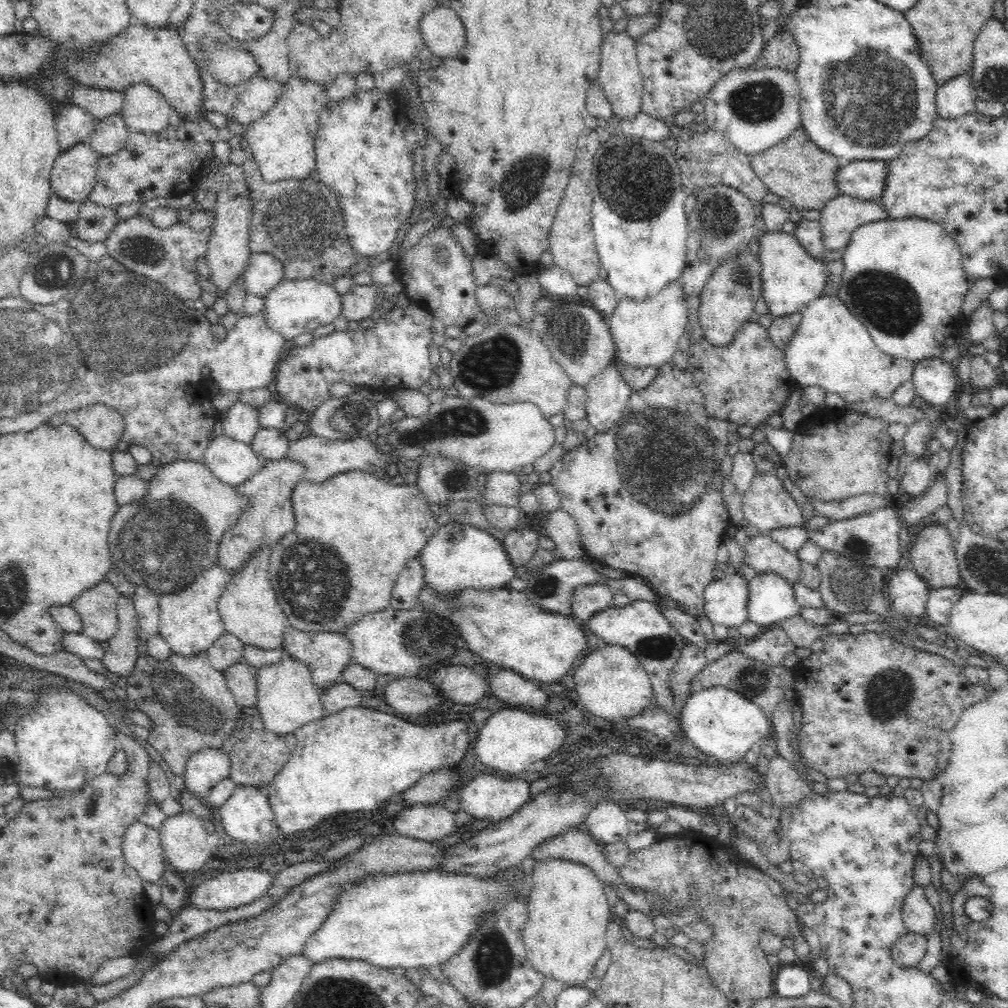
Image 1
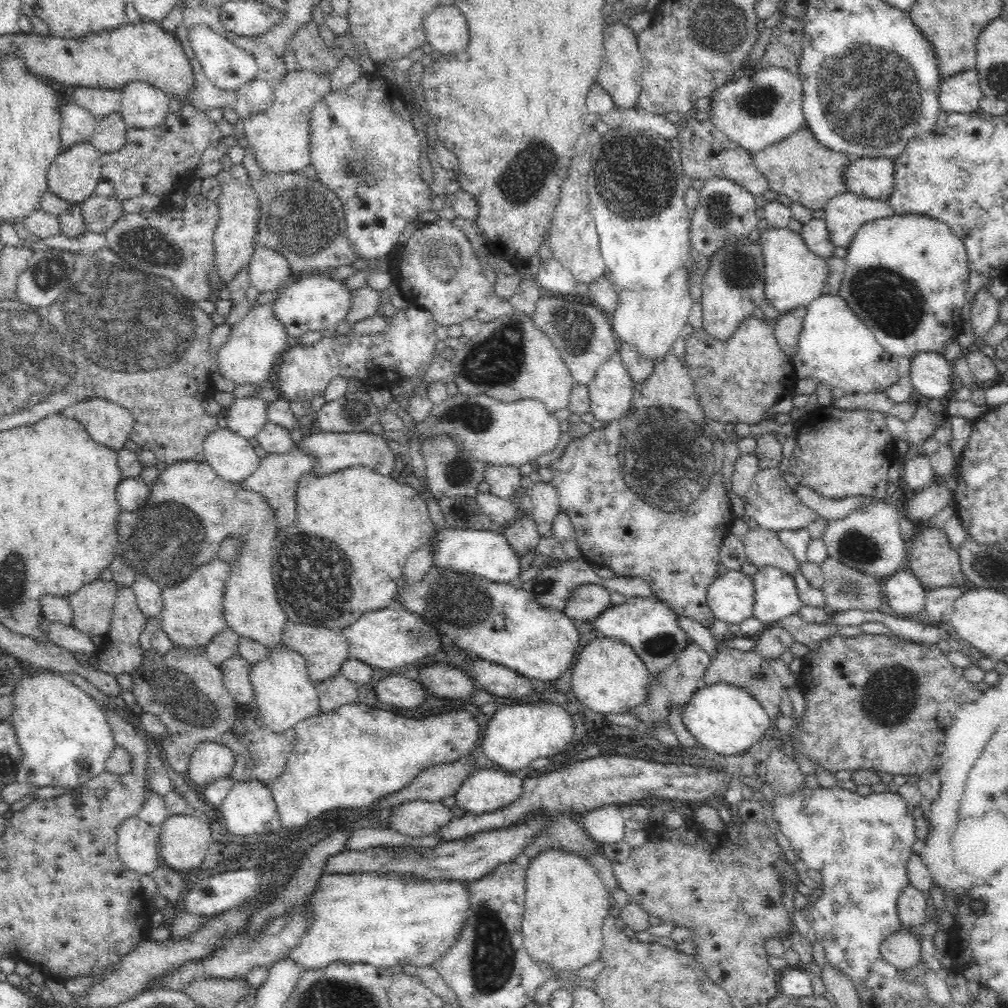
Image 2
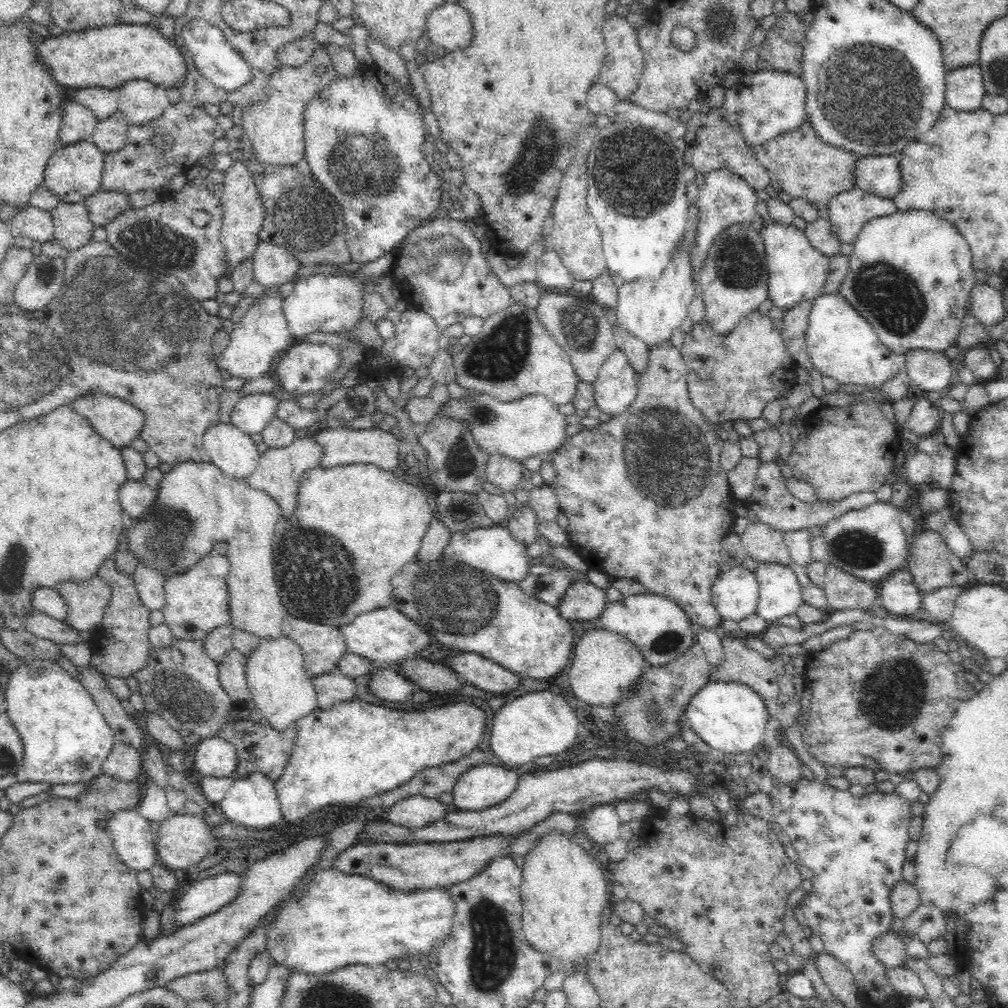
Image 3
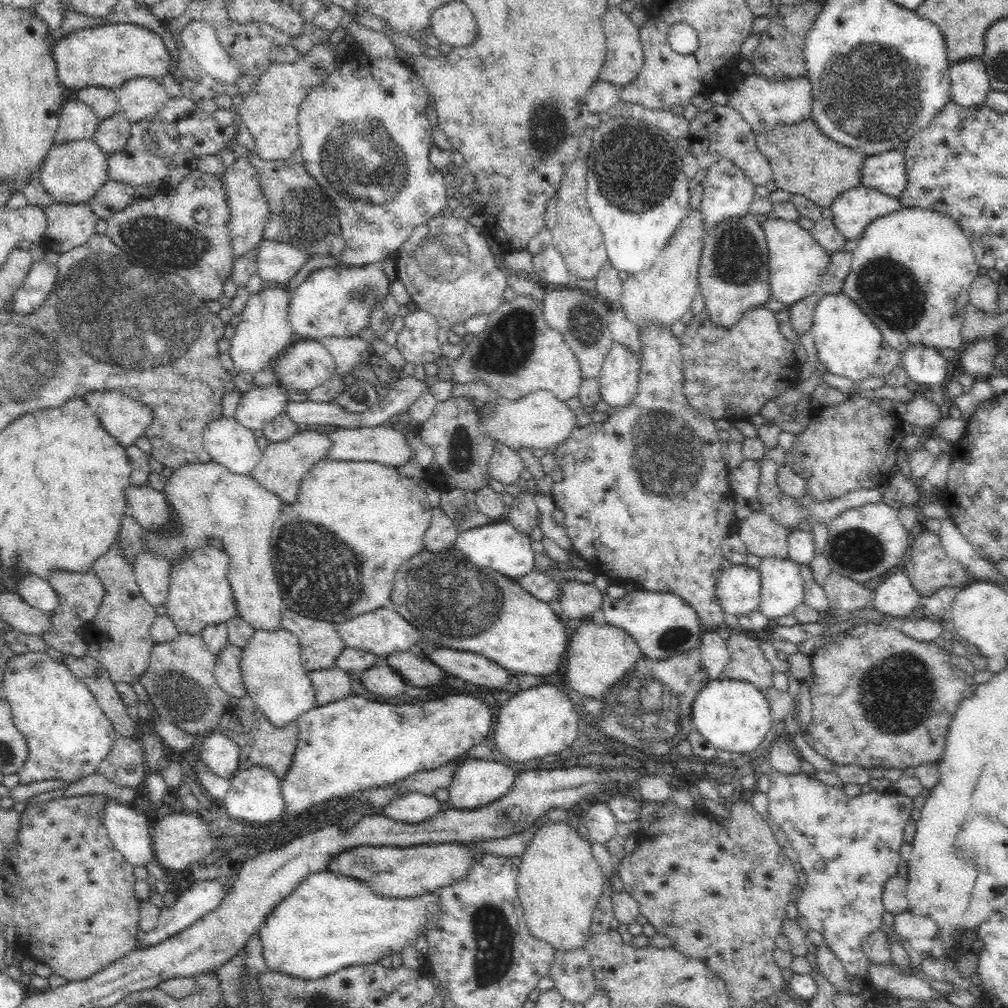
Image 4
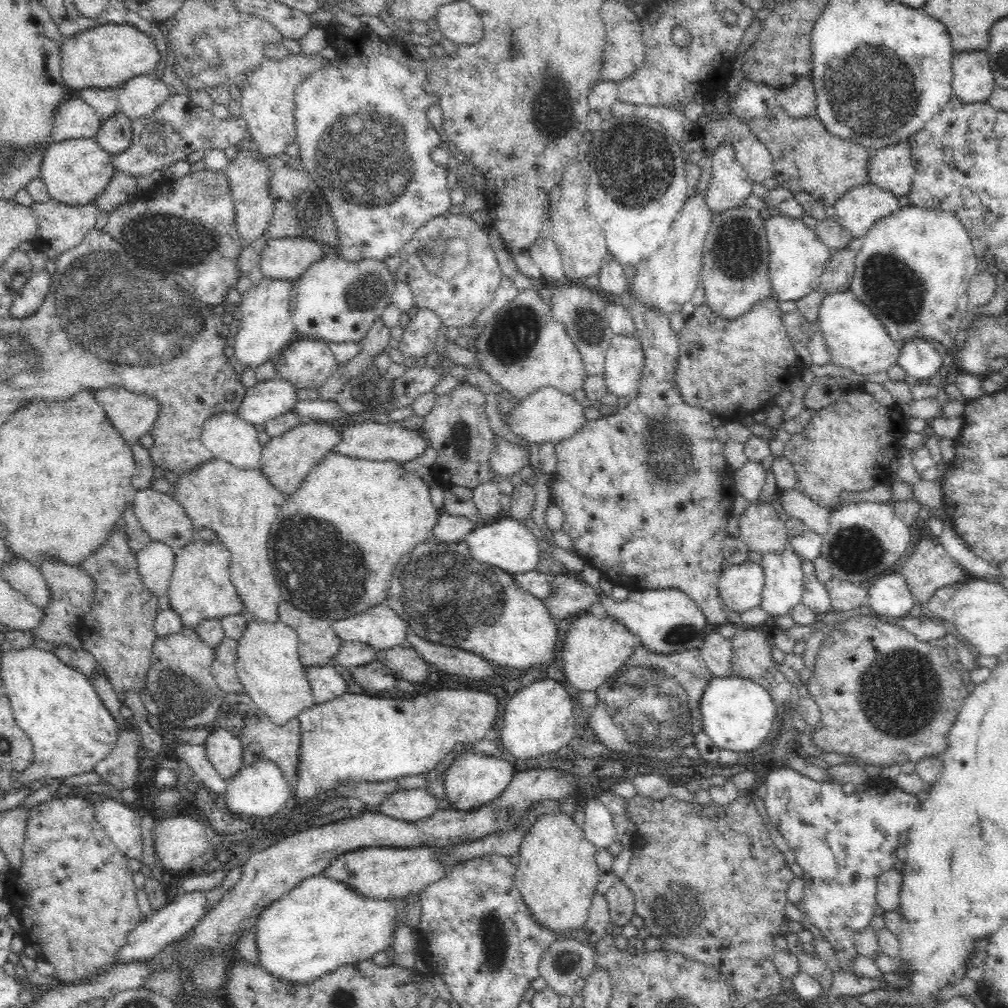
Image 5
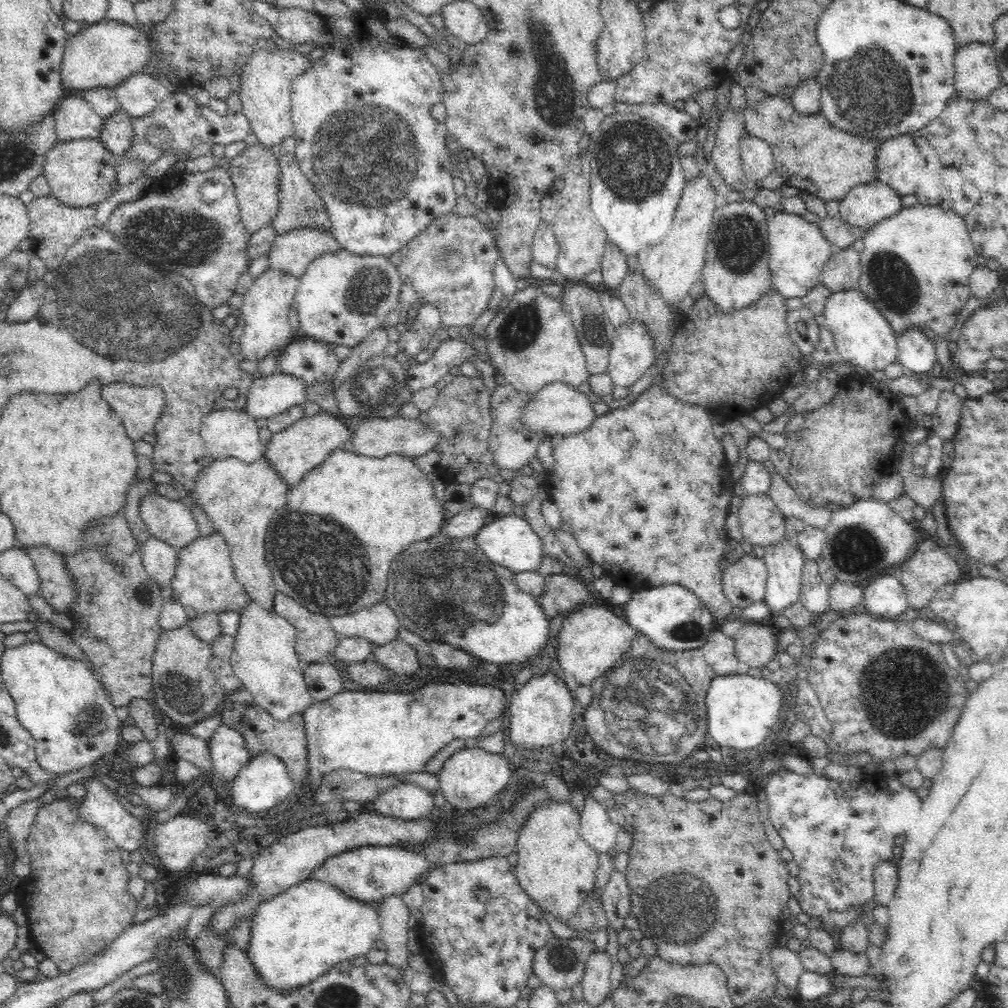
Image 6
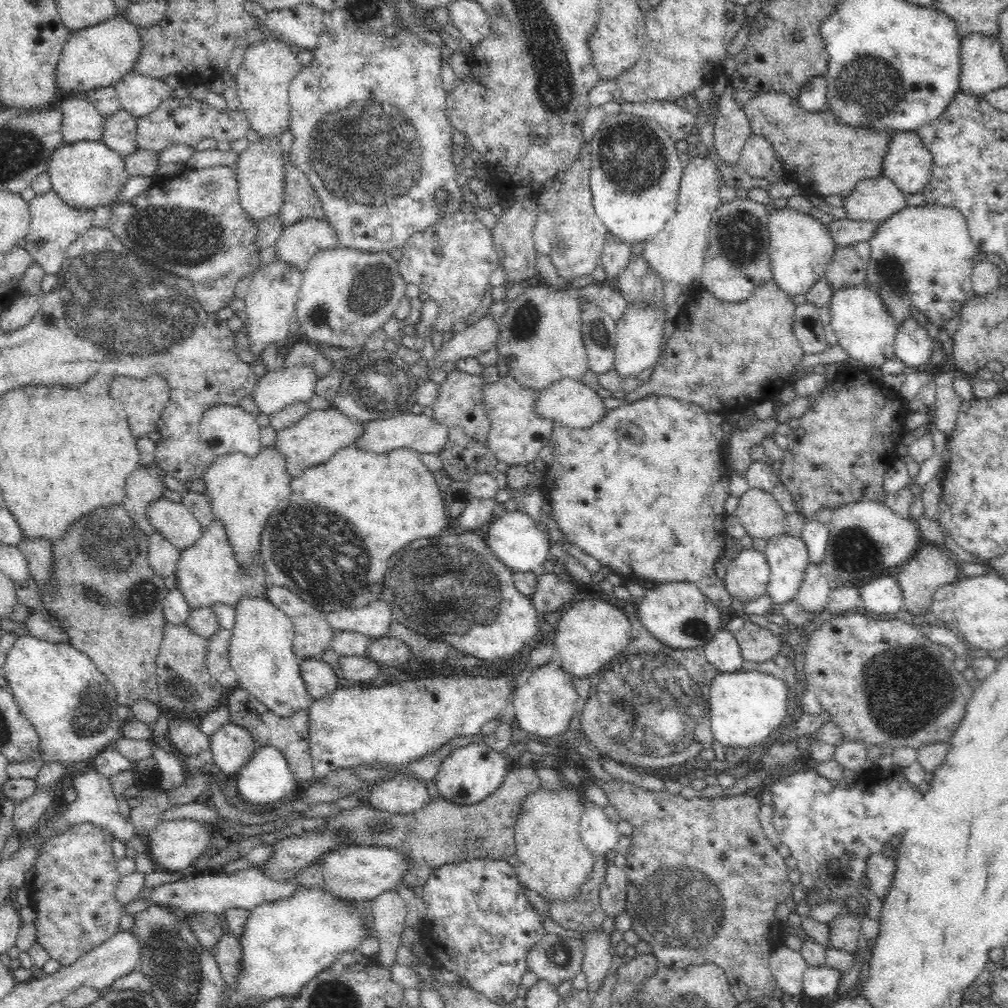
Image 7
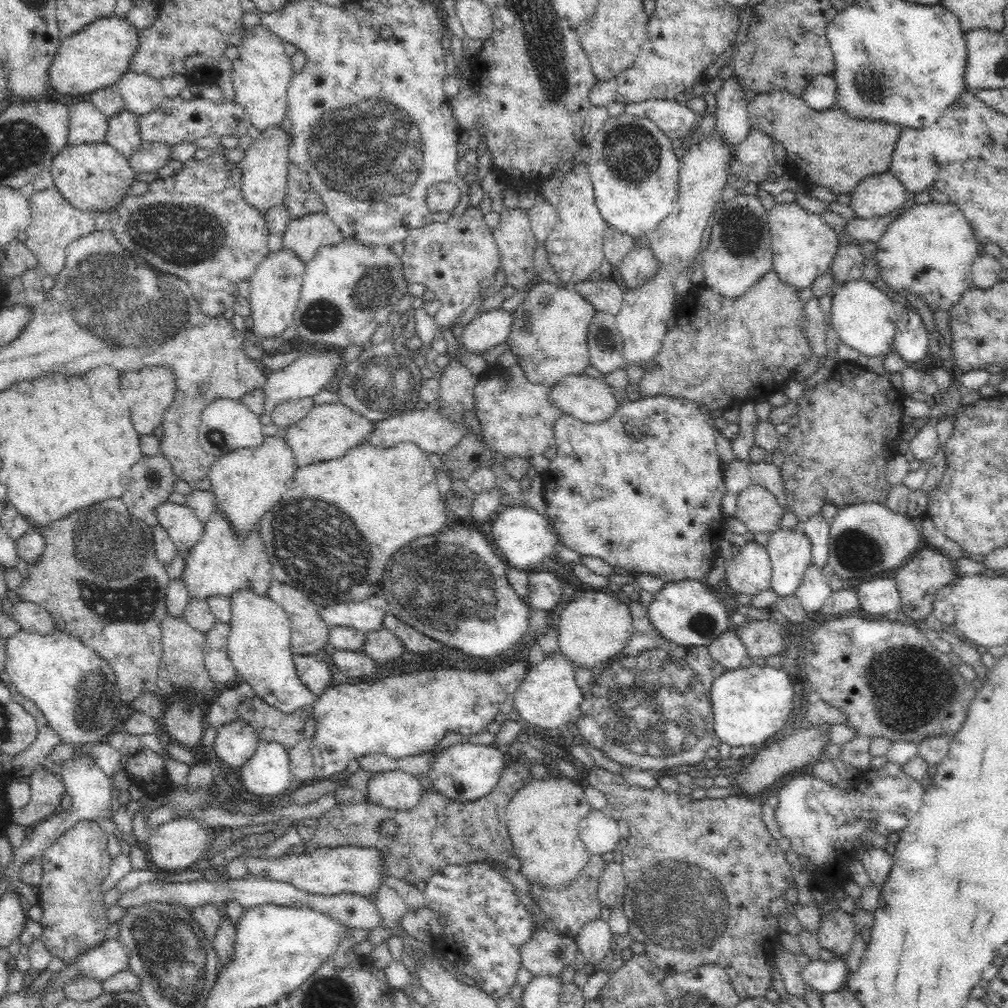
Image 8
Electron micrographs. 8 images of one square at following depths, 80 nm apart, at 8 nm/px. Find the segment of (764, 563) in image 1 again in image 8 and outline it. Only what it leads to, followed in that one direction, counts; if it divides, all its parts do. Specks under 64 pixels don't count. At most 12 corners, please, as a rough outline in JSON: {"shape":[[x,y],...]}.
{"shape":[[752,484],[737,495],[733,516],[752,534],[782,527],[784,507]]}

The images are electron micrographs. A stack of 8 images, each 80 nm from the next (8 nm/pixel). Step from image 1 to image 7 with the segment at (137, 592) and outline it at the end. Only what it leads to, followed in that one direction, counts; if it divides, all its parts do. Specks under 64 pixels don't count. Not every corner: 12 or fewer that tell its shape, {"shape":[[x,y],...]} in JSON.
{"shape":[[153,531],[147,563],[168,578],[177,569],[181,551]]}

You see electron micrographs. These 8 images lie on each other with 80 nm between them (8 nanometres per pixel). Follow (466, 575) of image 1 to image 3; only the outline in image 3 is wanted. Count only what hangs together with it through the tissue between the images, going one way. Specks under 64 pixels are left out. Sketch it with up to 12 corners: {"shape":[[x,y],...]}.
{"shape":[[506,524],[453,532],[443,558],[518,583],[533,563]]}

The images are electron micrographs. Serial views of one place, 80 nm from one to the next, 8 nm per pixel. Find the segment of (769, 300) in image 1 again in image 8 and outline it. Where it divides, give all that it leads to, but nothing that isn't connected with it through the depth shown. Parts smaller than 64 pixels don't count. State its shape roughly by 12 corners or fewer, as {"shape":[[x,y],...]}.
{"shape":[[795,202],[768,214],[774,273],[810,288],[840,244]]}

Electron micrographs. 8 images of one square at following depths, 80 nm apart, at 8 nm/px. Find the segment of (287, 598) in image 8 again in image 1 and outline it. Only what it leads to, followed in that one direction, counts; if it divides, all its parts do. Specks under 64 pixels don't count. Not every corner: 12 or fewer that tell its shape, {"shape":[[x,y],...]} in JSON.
{"shape":[[288,624],[283,649],[308,667],[319,690],[341,682],[352,662],[342,632]]}

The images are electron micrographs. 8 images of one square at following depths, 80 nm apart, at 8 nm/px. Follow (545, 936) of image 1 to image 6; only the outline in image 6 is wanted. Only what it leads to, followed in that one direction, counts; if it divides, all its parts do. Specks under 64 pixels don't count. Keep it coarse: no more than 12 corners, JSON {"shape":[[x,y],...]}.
{"shape":[[570,801],[536,805],[515,875],[564,923],[594,890],[599,852]]}

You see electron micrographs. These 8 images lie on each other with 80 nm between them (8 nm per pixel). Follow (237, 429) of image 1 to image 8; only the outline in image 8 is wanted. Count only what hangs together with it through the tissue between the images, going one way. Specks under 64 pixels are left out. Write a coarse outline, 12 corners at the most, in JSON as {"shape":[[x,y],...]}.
{"shape":[[333,347],[299,356],[262,386],[264,413],[319,394],[344,361]]}

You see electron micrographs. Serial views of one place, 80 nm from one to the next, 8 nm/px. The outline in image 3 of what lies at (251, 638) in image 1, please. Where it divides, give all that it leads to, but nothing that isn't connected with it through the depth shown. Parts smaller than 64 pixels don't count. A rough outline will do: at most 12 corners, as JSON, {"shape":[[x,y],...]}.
{"shape":[[173,465],[128,547],[164,576],[228,547],[233,628],[278,638],[279,504]]}

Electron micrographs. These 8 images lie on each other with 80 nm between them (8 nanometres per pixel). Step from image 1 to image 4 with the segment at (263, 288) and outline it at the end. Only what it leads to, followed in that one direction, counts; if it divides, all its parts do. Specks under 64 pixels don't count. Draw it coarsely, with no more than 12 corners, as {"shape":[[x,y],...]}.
{"shape":[[262,239],[256,274],[284,286],[312,257],[287,242]]}

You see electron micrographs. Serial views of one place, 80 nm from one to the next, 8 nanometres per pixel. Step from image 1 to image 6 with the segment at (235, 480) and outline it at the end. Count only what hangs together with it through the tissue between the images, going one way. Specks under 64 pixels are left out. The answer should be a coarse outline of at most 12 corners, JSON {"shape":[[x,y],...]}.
{"shape":[[245,410],[211,411],[201,421],[215,459],[256,462],[265,447]]}

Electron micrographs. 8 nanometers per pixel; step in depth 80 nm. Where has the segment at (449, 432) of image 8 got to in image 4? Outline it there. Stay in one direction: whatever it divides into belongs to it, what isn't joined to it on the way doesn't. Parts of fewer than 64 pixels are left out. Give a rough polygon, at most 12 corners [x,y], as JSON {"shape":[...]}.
{"shape":[[393,423],[328,429],[326,460],[402,466],[413,455]]}

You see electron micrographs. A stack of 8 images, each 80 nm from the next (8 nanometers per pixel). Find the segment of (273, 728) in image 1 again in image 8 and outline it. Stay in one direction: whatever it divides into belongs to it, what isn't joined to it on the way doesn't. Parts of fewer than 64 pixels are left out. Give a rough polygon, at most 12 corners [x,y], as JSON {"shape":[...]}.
{"shape":[[249,588],[230,596],[227,647],[256,697],[292,714],[318,696],[290,651],[290,619]]}

